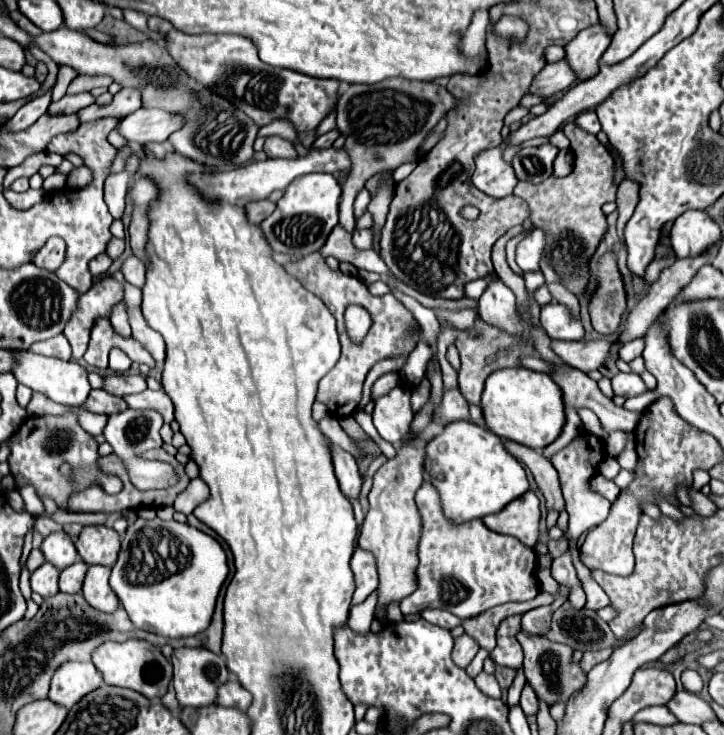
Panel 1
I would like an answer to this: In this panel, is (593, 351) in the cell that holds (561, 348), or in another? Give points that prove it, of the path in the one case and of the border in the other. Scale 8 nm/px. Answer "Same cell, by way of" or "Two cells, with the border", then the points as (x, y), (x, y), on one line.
Same cell, by way of (576, 354)

